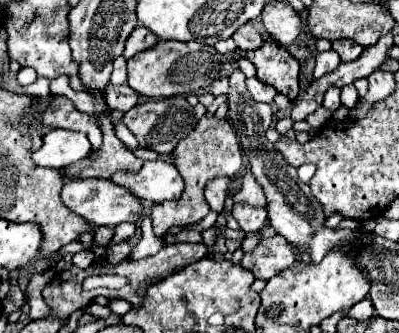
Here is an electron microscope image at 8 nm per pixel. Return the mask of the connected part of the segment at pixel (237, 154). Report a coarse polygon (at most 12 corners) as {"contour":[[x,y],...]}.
{"contour":[[206,114],[168,158],[184,178],[178,200],[154,204],[156,236],[210,212],[206,182],[236,178],[238,136]]}

